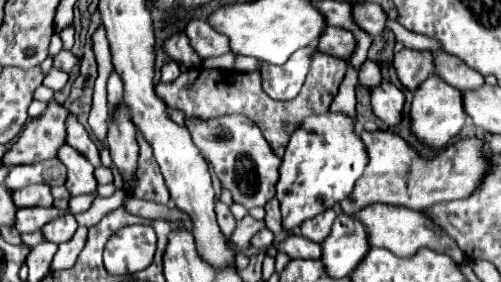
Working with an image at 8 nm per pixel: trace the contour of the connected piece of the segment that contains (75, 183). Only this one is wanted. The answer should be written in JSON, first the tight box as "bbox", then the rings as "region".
{"bbox":[58,145,98,197],"region":[[[64,145],[58,153],[58,159],[68,169],[66,189],[70,191],[70,197],[76,195],[98,195],[98,181],[94,179],[94,167],[86,157],[80,157],[76,149],[70,145]]]}

